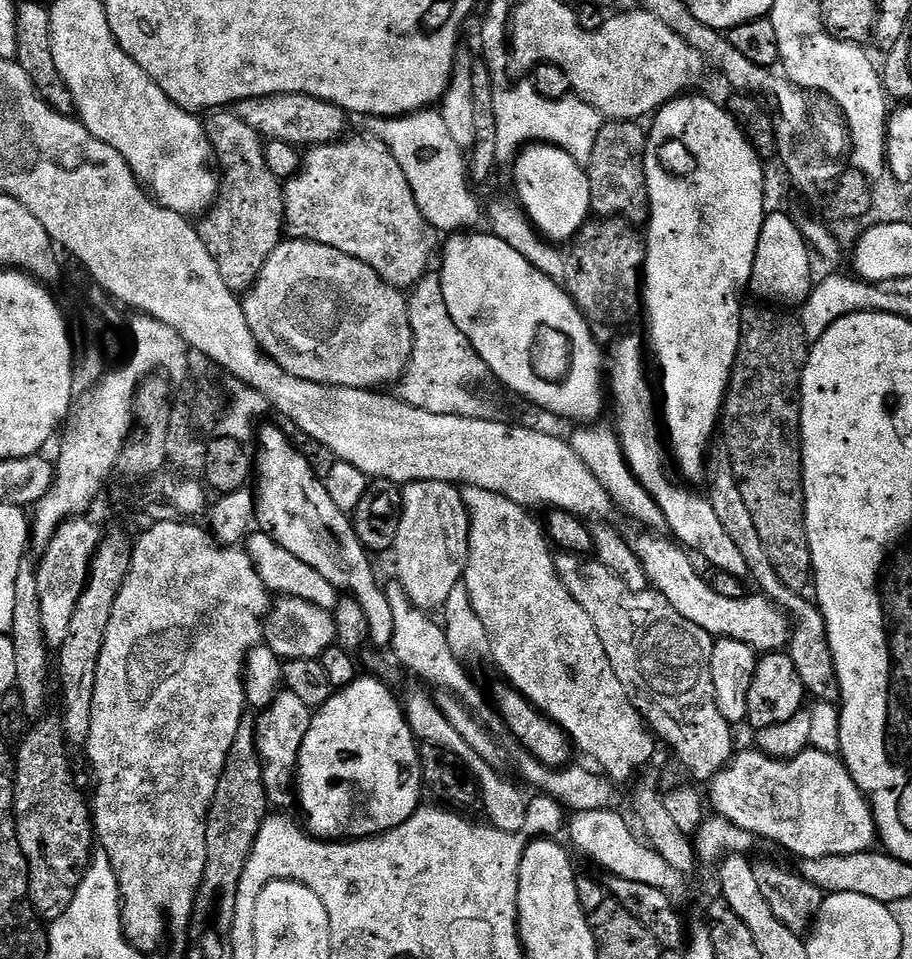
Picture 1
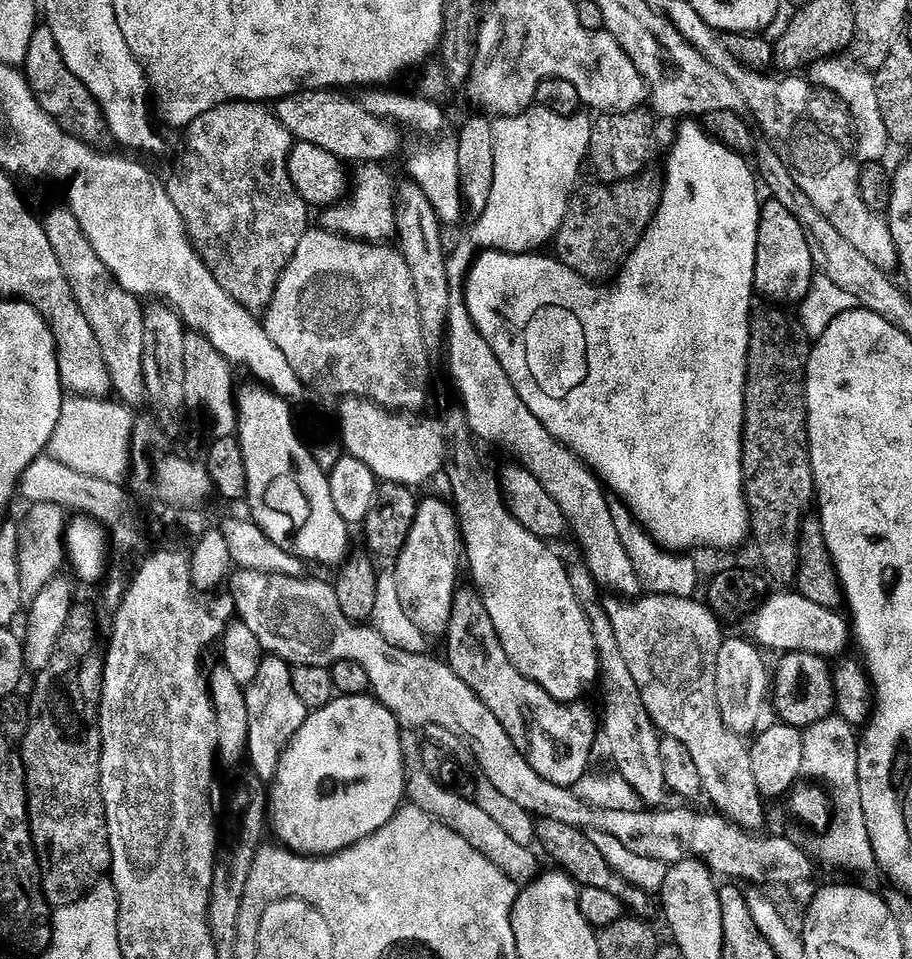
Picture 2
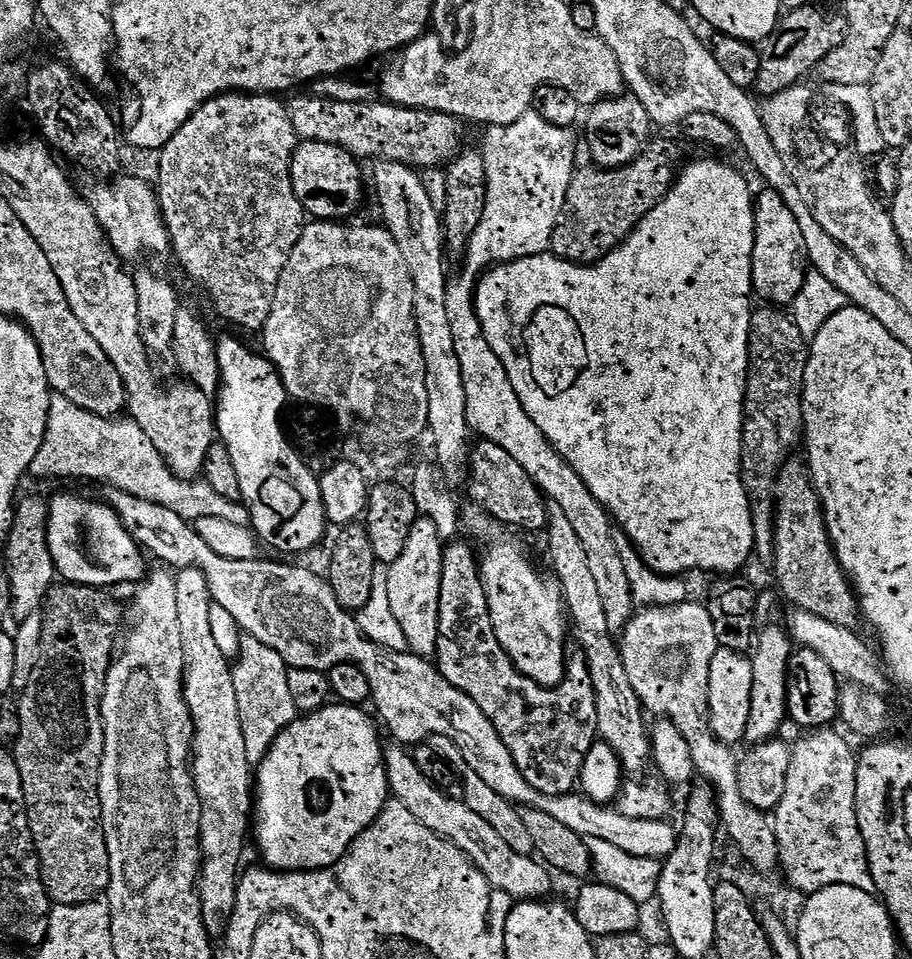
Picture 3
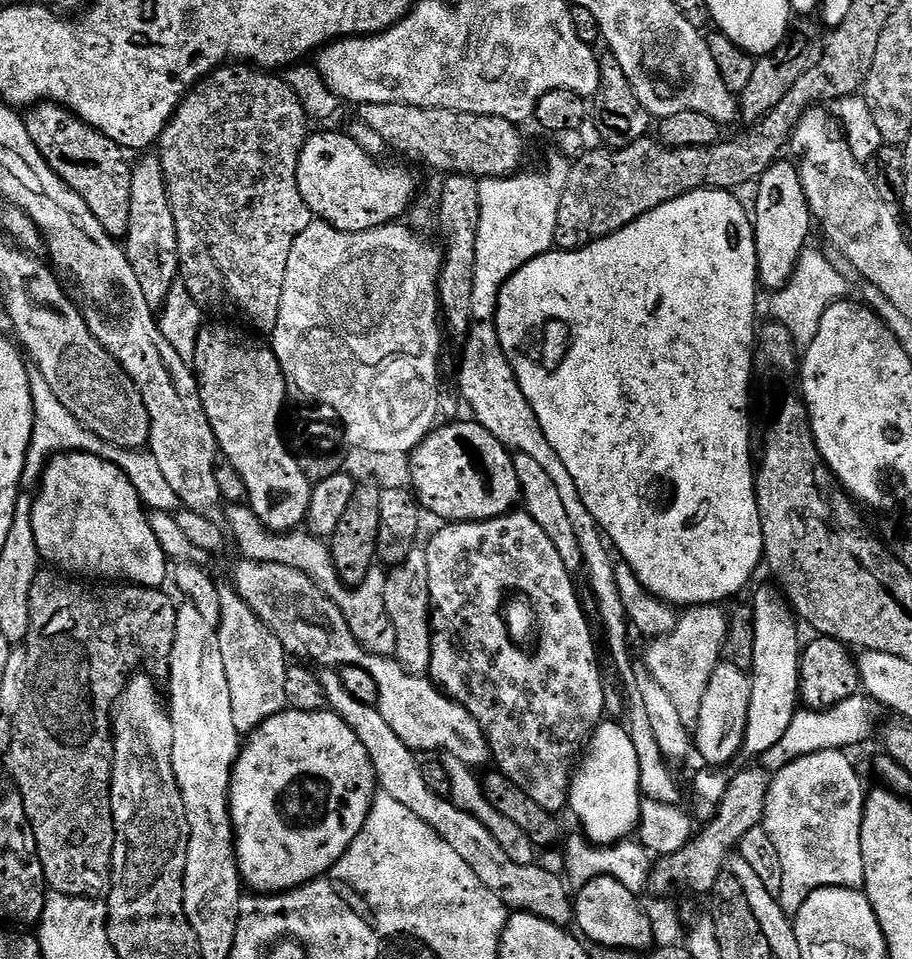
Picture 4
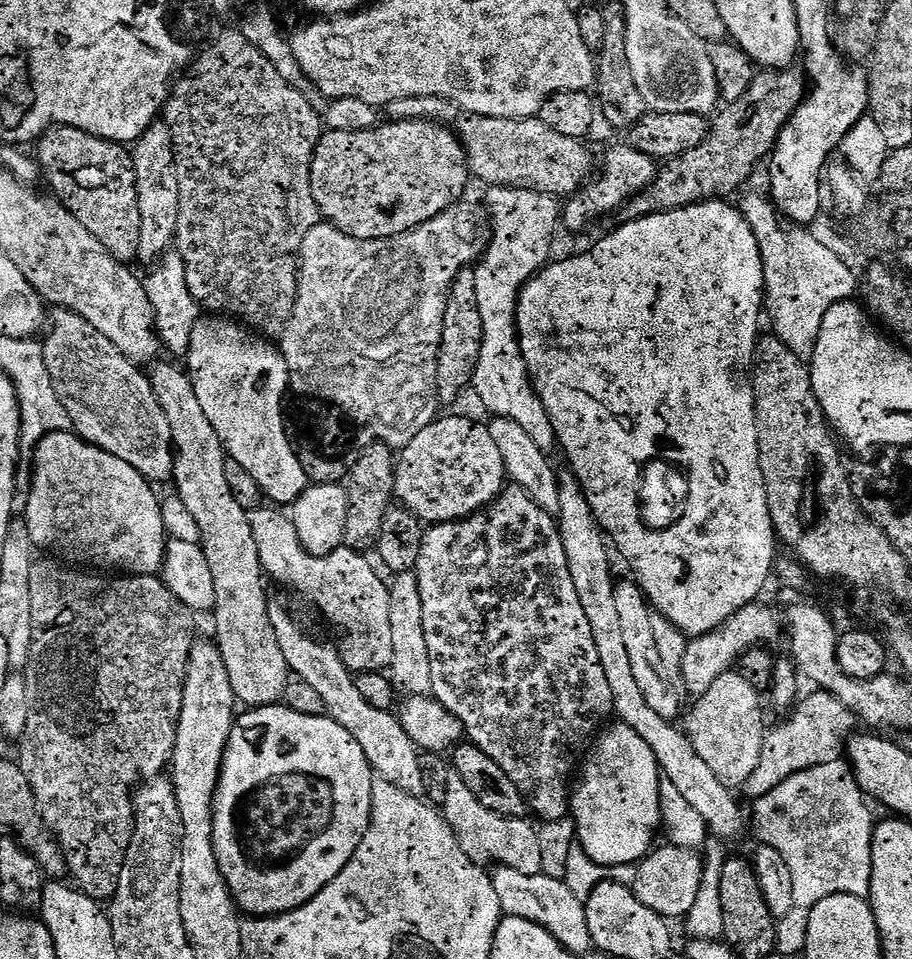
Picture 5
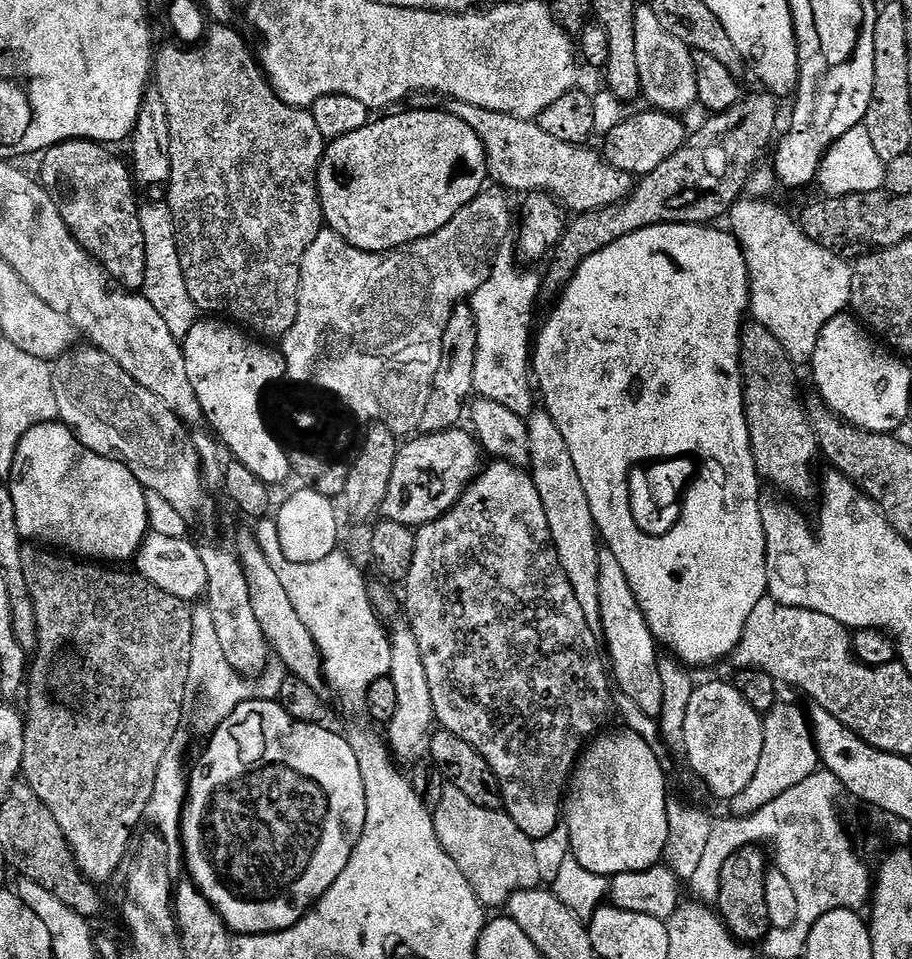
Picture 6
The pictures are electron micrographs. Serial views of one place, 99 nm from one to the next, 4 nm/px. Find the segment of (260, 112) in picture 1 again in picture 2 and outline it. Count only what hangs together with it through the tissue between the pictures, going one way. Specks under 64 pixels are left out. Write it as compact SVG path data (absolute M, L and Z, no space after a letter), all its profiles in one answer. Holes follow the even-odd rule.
M305 90L294 92L290 96L283 96L275 101L274 115L280 125L285 128L299 142L310 142L310 146L318 146L330 154L334 154L341 162L360 160L356 162L388 162L396 150L396 136L385 121L378 120L365 110L363 103L351 100L351 95L340 90Z

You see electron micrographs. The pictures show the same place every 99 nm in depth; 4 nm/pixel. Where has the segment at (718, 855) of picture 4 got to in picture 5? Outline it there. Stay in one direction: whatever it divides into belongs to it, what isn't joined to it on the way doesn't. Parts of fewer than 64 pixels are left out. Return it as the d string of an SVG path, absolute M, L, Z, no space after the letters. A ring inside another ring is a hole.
M664 846L657 847L648 853L636 865L636 877L630 886L632 893L642 902L642 906L650 906L654 914L664 917L669 922L684 918L694 903L698 891L706 880L706 873L701 857L695 851Z

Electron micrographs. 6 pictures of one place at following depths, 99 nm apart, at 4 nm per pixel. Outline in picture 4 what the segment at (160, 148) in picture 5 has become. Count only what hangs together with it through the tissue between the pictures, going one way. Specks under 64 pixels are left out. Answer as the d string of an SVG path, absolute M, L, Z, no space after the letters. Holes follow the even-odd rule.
M156 154L141 156L144 157L132 164L130 226L126 237L126 251L130 266L134 266L134 275L138 277L138 286L142 286L146 302L153 310L160 310L164 307L167 295L175 286L180 274L178 230L174 222L174 210L170 206L166 174L162 170L160 157Z

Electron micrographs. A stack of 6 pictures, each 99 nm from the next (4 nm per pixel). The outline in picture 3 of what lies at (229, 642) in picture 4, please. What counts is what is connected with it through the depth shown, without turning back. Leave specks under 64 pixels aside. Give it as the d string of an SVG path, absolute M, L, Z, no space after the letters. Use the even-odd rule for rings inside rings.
M244 634L240 638L240 649L236 651L232 664L234 694L238 698L238 714L242 722L242 738L246 738L248 763L258 766L264 761L270 746L293 722L298 719L294 697L290 695L288 663L266 642Z

